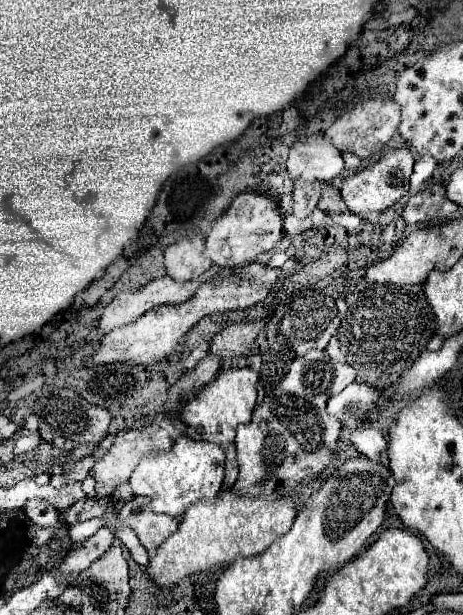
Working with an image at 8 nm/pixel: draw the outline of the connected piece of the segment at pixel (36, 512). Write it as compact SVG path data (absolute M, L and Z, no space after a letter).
M33 500L33 502L29 502L29 504L27 504L27 508L25 508L25 512L27 512L29 520L31 520L33 524L37 524L37 526L43 526L43 516L47 514L47 510L43 512L43 504L47 504L47 502Z

